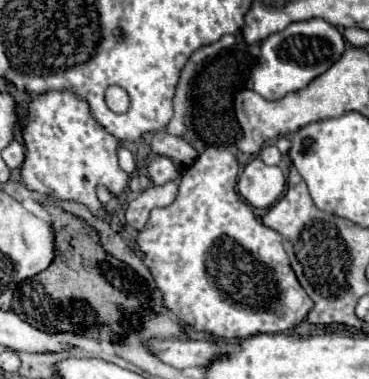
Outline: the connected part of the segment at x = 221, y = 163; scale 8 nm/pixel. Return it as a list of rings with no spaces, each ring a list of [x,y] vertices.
[[[208,147],[194,165],[182,173],[174,203],[154,209],[146,227],[138,231],[136,237],[136,245],[144,255],[144,265],[150,269],[160,289],[166,309],[194,331],[208,331],[224,339],[246,339],[258,333],[288,331],[302,323],[312,309],[312,299],[304,293],[288,263],[282,237],[270,227],[264,227],[254,217],[250,205],[236,195],[238,169],[240,165],[232,153]]]

